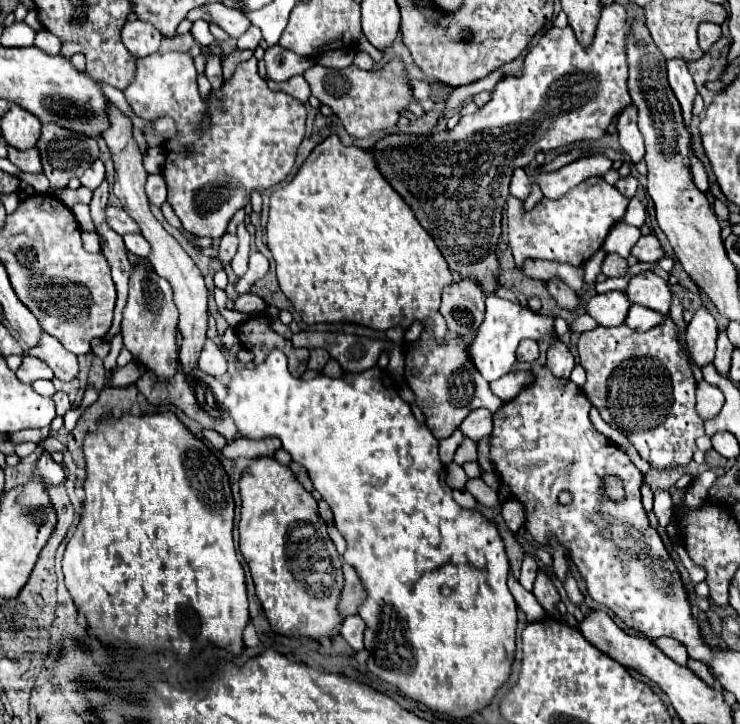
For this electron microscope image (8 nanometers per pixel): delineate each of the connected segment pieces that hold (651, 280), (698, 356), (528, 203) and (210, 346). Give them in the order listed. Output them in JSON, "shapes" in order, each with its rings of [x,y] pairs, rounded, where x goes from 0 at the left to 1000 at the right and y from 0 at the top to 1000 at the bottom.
{"shapes":[[[[870,374],[865,380],[857,380],[851,385],[851,394],[846,399],[846,407],[854,419],[870,421],[876,427],[884,427],[895,435],[905,432],[908,421],[908,402],[897,385],[892,385],[881,374]]],[[[946,421],[927,454],[927,471],[930,471],[932,488],[943,507],[949,507],[951,501],[959,501],[965,496],[968,465],[970,465],[968,441],[962,438],[962,432],[957,430],[954,421]]],[[[718,243],[718,254],[719,262],[716,264],[716,269],[714,269],[714,275],[708,278],[708,289],[719,289],[727,278],[730,278],[730,272],[732,272],[732,261],[724,256],[723,243]]],[[[278,468],[278,479],[270,485],[268,507],[270,507],[273,512],[289,518],[289,521],[303,518],[303,515],[308,512],[308,501],[305,501],[305,496],[303,496],[297,479],[295,479],[289,471]]]]}

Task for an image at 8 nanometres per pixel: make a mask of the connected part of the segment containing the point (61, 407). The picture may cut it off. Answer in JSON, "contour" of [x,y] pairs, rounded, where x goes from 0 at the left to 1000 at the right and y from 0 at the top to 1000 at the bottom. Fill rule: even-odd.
{"contour":[[[76,540],[76,546],[70,548],[73,551],[73,557],[76,557],[76,570],[84,576],[92,565],[97,565],[97,554],[92,551],[92,543],[86,543],[86,540]]]}

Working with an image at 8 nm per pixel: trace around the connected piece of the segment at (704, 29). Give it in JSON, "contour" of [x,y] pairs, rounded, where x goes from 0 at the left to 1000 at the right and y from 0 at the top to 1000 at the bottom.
{"contour":[[[951,29],[951,32],[943,35],[943,57],[946,57],[949,70],[957,70],[957,68],[970,57],[973,48],[976,48],[976,43],[973,43],[973,37],[965,35],[965,32]]]}

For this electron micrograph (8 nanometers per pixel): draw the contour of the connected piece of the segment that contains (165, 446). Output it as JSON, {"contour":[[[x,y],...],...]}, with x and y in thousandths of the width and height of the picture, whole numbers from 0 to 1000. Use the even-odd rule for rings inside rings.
{"contour":[[[232,568],[205,570],[205,573],[176,573],[168,570],[162,576],[143,576],[135,579],[130,595],[119,598],[114,606],[114,634],[116,634],[116,664],[114,664],[114,703],[108,711],[108,722],[95,742],[86,772],[84,789],[89,800],[89,811],[103,833],[105,841],[116,847],[116,858],[122,872],[141,888],[151,888],[157,894],[197,894],[197,899],[235,899],[243,913],[254,913],[259,899],[268,899],[284,888],[324,905],[327,888],[327,869],[335,860],[335,822],[330,808],[330,786],[322,775],[316,744],[314,744],[314,725],[316,725],[316,689],[311,678],[308,656],[297,640],[297,634],[284,623],[284,617],[257,598],[257,593],[238,576]]]}

